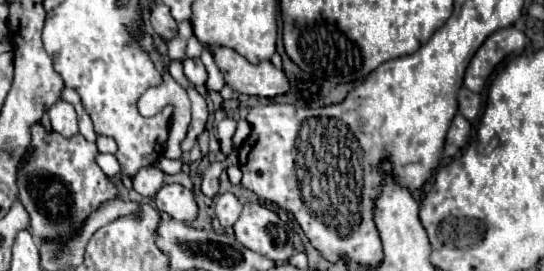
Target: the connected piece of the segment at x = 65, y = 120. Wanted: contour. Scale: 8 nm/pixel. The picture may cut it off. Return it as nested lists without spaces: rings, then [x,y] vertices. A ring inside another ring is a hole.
[[[56,100],[48,108],[48,116],[52,122],[52,128],[60,132],[62,136],[74,136],[78,132],[78,122],[76,122],[76,110],[72,104],[64,100]]]

